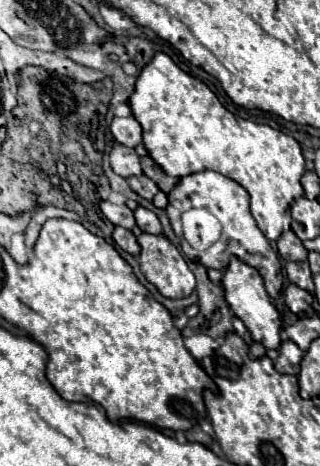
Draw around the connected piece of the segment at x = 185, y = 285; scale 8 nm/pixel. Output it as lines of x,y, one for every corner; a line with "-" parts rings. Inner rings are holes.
142,234
138,236
138,244
142,246
140,252
140,270
144,276
160,290
166,298
186,298
196,288
196,278
192,270
186,266
182,254
176,250
176,246
166,236
154,236
154,234

